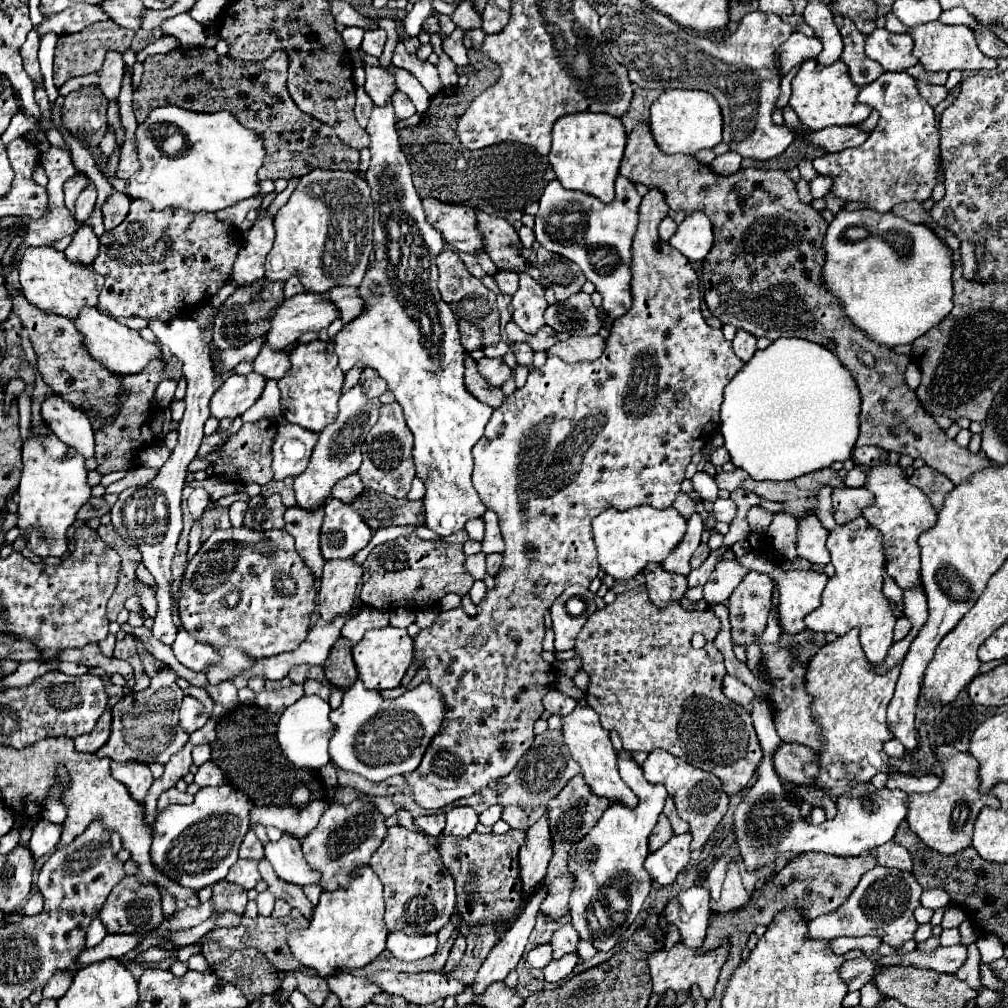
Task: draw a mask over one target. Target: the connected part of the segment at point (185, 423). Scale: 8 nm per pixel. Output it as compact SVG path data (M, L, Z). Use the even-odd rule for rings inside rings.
M174 316L172 320L150 320L148 328L156 334L158 344L166 350L170 350L174 356L178 356L184 364L184 378L188 382L186 386L186 410L184 410L184 418L178 424L178 444L174 448L174 452L170 454L168 462L160 468L158 476L144 484L144 486L136 486L136 488L126 488L116 504L112 506L110 514L112 514L112 526L116 528L116 532L128 542L134 544L140 554L142 554L142 564L144 568L154 576L156 580L156 600L158 600L158 612L154 618L154 626L152 632L154 636L162 642L162 644L172 644L174 636L178 632L178 628L174 626L172 620L172 572L170 572L170 564L176 552L176 544L182 532L182 512L180 512L180 496L182 496L182 488L186 484L186 476L188 476L188 464L194 460L196 450L204 438L202 434L202 426L208 420L210 412L206 412L210 396L216 392L214 388L214 380L216 374L212 372L212 364L210 364L210 352L212 352L212 324L214 324L214 316L210 318L210 326L200 326L198 320L188 318L188 316Z

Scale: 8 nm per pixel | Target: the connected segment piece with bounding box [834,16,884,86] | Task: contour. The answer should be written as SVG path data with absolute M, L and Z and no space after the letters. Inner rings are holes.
M836 16L834 20L836 20L836 26L838 26L842 40L844 40L842 62L848 66L852 82L862 86L862 84L868 84L870 80L876 80L884 70L878 62L870 60L864 54L864 38L866 36L854 28L852 20L846 20L842 16Z

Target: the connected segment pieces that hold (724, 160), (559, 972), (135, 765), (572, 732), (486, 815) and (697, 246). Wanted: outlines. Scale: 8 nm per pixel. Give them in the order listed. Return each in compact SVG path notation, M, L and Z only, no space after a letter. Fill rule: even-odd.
M726 152L726 154L716 156L716 158L712 160L710 170L712 170L714 174L728 176L728 174L734 174L734 172L740 170L740 162L742 162L742 158L740 158L738 154L734 154L734 152Z
M572 952L572 954L566 954L566 956L562 956L560 960L550 960L548 964L546 964L546 968L544 968L544 978L546 978L546 982L558 982L558 980L562 980L562 978L566 978L570 972L572 972L572 968L578 964L578 954L576 952Z
M128 760L128 762L112 762L112 776L122 782L124 786L128 786L130 794L144 802L144 796L152 784L152 772L146 764L140 764L140 762L134 762L134 760Z
M580 700L576 704L576 708L562 718L562 738L564 738L564 744L568 746L570 750L570 756L574 762L580 764L582 768L582 776L586 780L586 784L590 786L590 790L596 794L596 796L604 796L608 800L622 800L626 806L634 806L638 804L638 798L634 796L634 792L622 782L620 774L618 774L618 768L616 768L616 750L610 742L610 736L608 736L608 730L604 730L600 726L600 720L598 720L598 714L584 702Z
M494 804L494 806L490 806L490 808L486 808L482 814L480 814L480 822L482 824L486 824L486 826L492 826L492 824L496 824L498 820L500 820L500 816L502 816L502 806L498 806L498 804Z
M692 212L684 218L668 244L680 250L688 260L704 260L714 244L710 218L704 212Z

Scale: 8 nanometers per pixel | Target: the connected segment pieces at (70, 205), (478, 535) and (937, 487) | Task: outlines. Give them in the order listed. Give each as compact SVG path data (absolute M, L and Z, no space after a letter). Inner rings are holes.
M76 172L72 178L68 178L66 182L64 182L64 204L66 204L66 208L70 210L70 212L74 212L74 202L76 202L76 198L80 196L80 192L86 188L90 184L90 178L88 178L88 174L84 174L84 172Z
M472 518L470 522L466 522L466 532L470 534L470 540L482 540L484 536L484 522L480 518Z
M930 466L914 470L914 474L910 476L910 484L918 486L930 498L930 504L936 510L942 506L942 496L946 496L946 492L950 492L950 488L954 486L944 474L936 472Z

